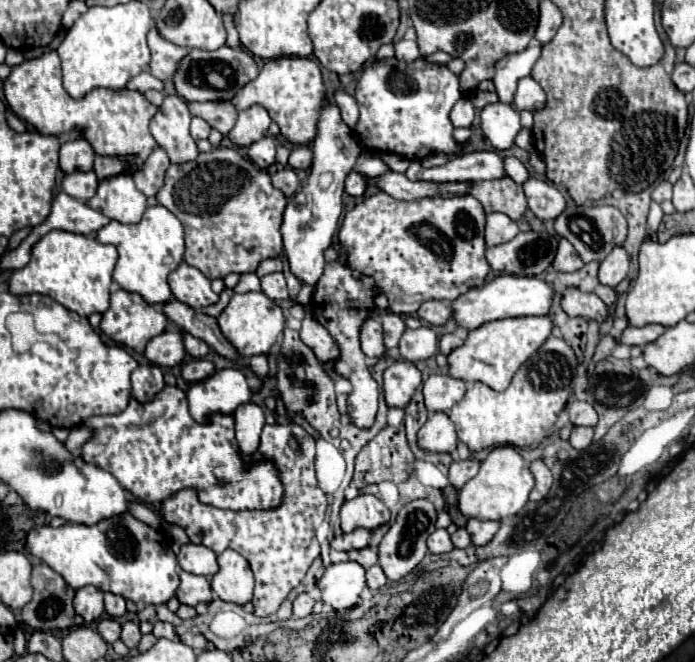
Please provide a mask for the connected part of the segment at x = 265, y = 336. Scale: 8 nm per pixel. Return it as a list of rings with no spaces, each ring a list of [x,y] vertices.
[[[263,292],[233,294],[227,308],[217,318],[223,336],[233,344],[241,358],[251,358],[255,354],[269,354],[271,346],[277,342],[277,336],[285,328],[285,316],[279,304],[267,298]]]

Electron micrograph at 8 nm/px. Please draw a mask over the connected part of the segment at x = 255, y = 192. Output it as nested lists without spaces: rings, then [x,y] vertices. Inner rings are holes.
[[[215,148],[201,152],[193,162],[181,166],[169,166],[165,172],[165,184],[155,196],[159,204],[171,210],[183,224],[185,230],[185,262],[199,268],[209,280],[225,278],[231,272],[255,272],[261,260],[275,258],[281,254],[281,222],[287,198],[273,188],[271,176],[259,170],[251,160],[239,156],[233,148]]]

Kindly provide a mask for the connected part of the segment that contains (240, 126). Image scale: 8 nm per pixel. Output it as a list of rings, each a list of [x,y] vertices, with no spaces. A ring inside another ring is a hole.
[[[251,106],[239,112],[239,118],[229,132],[229,140],[237,146],[251,146],[267,134],[271,118],[263,106]]]

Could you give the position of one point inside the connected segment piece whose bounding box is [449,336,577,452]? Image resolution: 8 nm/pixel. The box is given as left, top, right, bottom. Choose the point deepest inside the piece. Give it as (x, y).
(522, 416)

